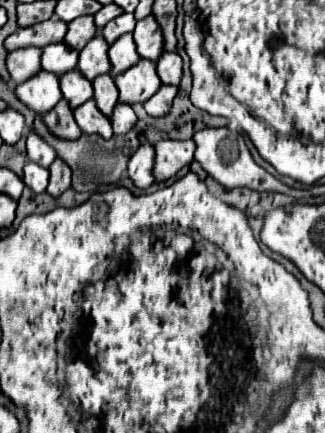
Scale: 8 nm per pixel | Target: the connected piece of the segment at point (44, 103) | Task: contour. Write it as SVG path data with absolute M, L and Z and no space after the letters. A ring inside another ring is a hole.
M40 71L22 85L18 85L16 95L36 113L48 113L62 99L62 91L58 89L58 75Z

